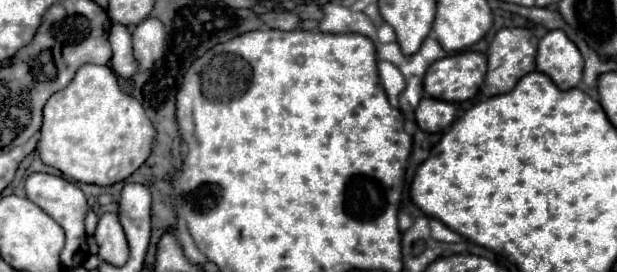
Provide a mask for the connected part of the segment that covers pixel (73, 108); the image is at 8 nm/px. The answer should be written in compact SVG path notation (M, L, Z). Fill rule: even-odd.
M84 64L76 72L76 78L46 102L44 124L38 140L38 154L44 164L60 170L70 180L96 186L112 186L128 178L146 162L152 150L154 136L156 130L148 120L144 108L140 106L140 102L136 102L134 96L128 96L120 90L118 76L108 66Z

